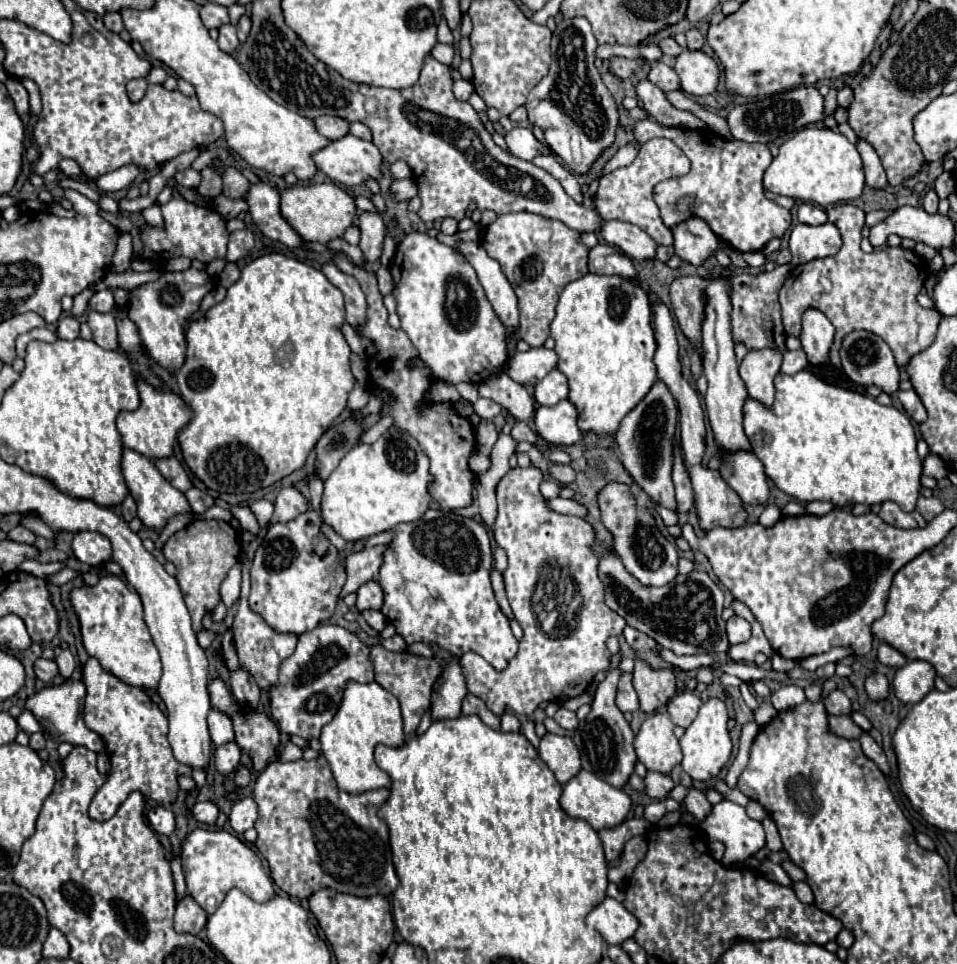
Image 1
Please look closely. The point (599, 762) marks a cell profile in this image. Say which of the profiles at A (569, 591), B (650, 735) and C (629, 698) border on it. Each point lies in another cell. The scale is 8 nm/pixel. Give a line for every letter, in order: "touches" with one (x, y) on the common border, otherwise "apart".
A: touches (609, 664)
B: touches (634, 748)
C: touches (615, 695)

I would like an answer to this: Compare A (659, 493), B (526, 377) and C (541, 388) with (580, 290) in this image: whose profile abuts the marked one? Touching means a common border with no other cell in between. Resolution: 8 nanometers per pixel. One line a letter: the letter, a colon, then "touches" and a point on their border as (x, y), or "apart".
A: touches (634, 407)
B: touches (557, 357)
C: touches (566, 379)

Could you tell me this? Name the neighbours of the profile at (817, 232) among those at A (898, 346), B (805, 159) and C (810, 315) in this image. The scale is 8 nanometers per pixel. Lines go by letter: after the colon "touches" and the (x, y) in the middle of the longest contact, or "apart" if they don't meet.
A: touches (829, 255)
B: apart
C: apart

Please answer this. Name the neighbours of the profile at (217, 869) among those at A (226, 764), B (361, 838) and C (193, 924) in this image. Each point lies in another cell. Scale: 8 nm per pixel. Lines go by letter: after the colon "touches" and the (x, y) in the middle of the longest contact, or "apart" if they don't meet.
A: apart
B: touches (270, 876)
C: touches (197, 903)

